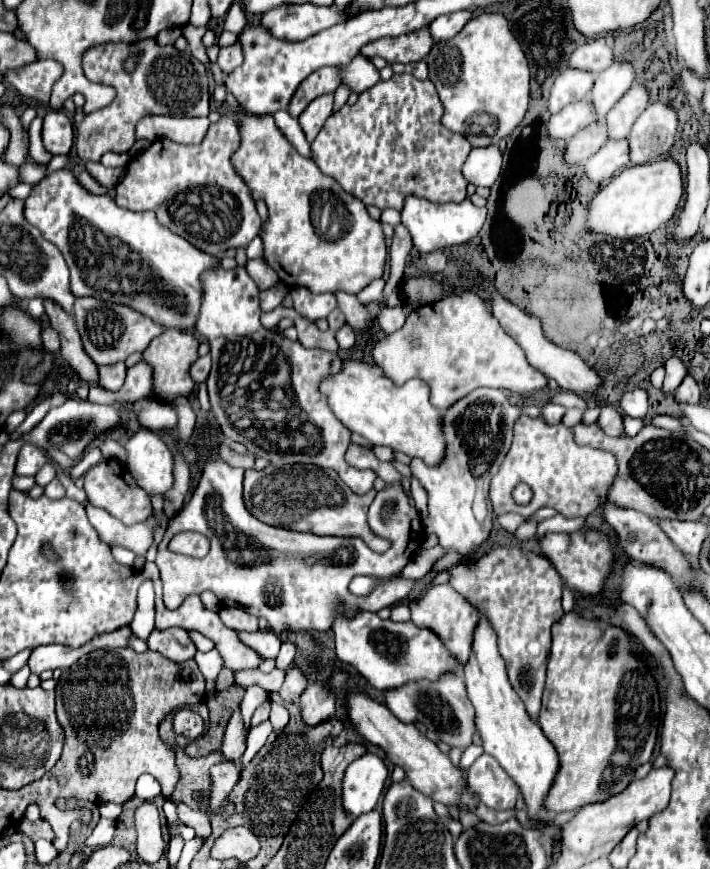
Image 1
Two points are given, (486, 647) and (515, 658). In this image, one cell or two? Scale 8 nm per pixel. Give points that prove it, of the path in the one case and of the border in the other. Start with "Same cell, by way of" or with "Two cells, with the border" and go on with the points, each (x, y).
Two cells, with the border (479, 613), (486, 615), (487, 619), (490, 619), (497, 634), (498, 650), (506, 663), (510, 684), (526, 705), (530, 718), (537, 721)

